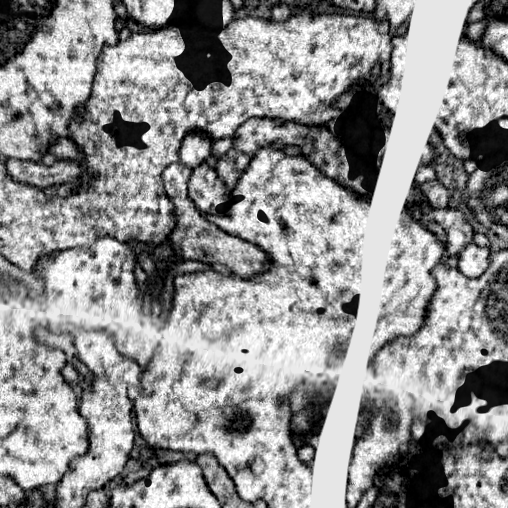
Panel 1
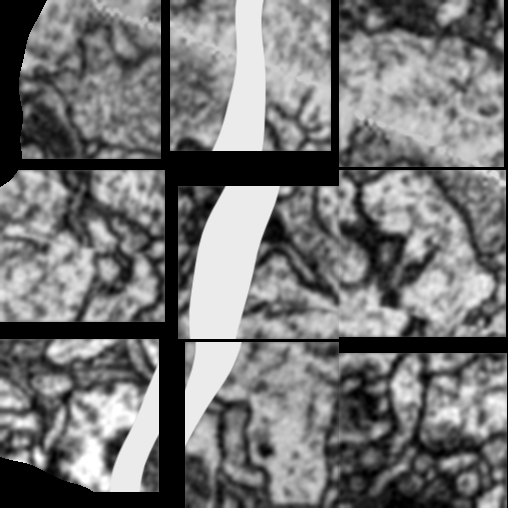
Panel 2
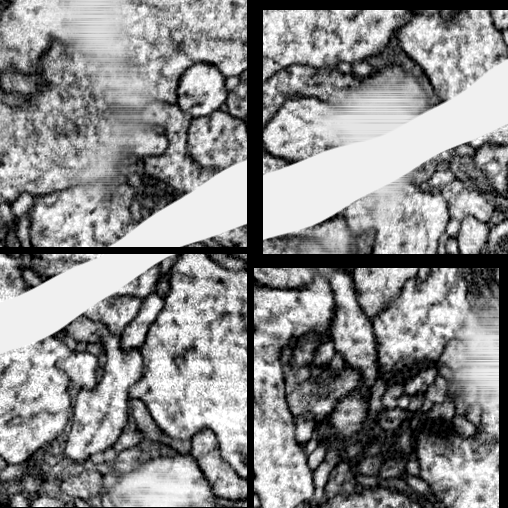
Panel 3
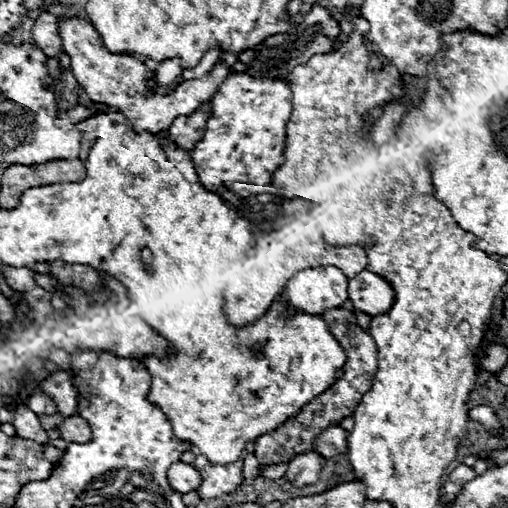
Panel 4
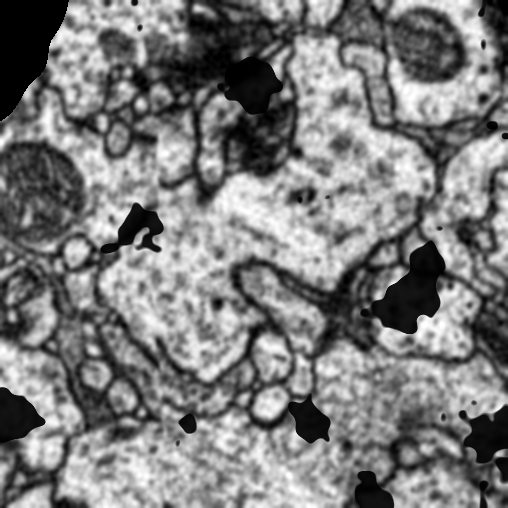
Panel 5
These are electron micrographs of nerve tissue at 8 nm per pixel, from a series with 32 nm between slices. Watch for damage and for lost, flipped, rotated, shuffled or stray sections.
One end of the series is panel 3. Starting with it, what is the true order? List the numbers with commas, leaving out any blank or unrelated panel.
3, 2, 4, 5, 1

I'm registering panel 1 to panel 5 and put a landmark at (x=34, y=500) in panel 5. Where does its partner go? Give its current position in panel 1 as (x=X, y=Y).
(x=403, y=6)

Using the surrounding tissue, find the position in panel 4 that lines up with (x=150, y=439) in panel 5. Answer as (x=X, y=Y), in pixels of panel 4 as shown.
(x=373, y=414)

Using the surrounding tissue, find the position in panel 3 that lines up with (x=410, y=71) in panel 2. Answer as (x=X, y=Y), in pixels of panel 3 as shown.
(x=278, y=16)

